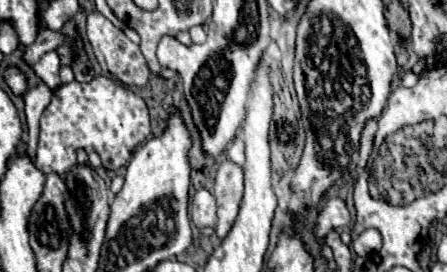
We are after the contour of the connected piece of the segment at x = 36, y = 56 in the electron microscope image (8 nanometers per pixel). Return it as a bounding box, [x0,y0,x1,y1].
[24,30,66,64]

